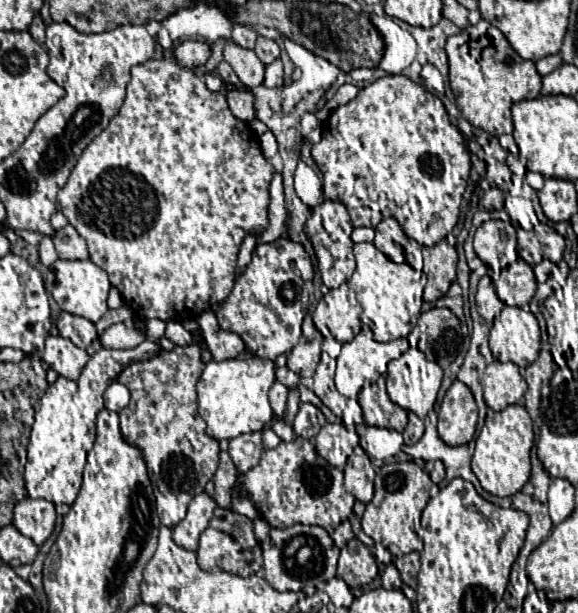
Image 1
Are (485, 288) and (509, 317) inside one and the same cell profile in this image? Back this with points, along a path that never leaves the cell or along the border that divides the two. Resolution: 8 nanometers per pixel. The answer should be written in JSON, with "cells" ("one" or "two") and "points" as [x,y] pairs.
{"cells":"two","points":[[491,327],[493,326],[493,321],[500,315],[500,312],[502,312],[505,306]]}

